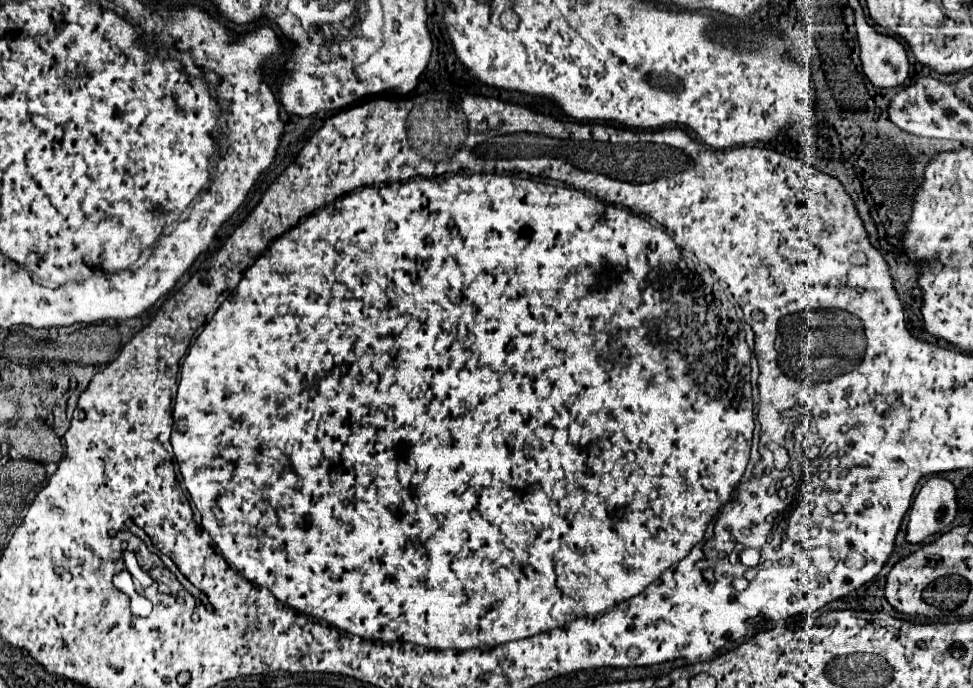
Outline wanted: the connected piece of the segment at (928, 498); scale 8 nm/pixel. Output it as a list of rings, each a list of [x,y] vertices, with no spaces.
[[[928,480],[908,512],[906,542],[920,544],[928,536],[944,530],[956,516],[956,490],[948,480]]]

